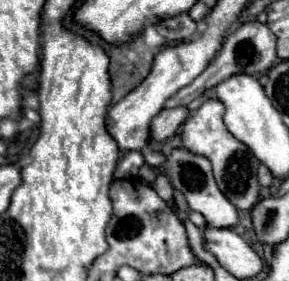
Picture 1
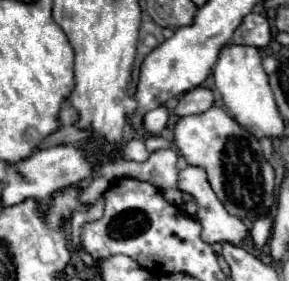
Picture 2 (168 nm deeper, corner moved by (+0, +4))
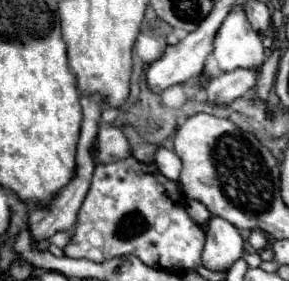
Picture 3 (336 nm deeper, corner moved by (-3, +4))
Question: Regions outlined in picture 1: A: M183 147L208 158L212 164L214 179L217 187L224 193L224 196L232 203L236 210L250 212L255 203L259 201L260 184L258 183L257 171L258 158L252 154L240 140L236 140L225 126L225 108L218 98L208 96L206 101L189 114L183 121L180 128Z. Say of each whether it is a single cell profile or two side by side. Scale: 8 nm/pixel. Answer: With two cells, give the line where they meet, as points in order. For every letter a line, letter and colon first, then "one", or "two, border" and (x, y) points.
A: one

